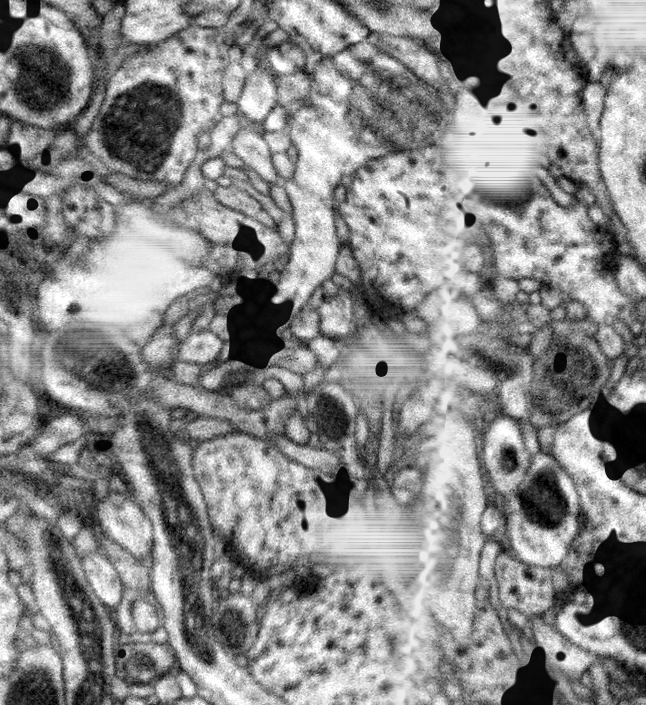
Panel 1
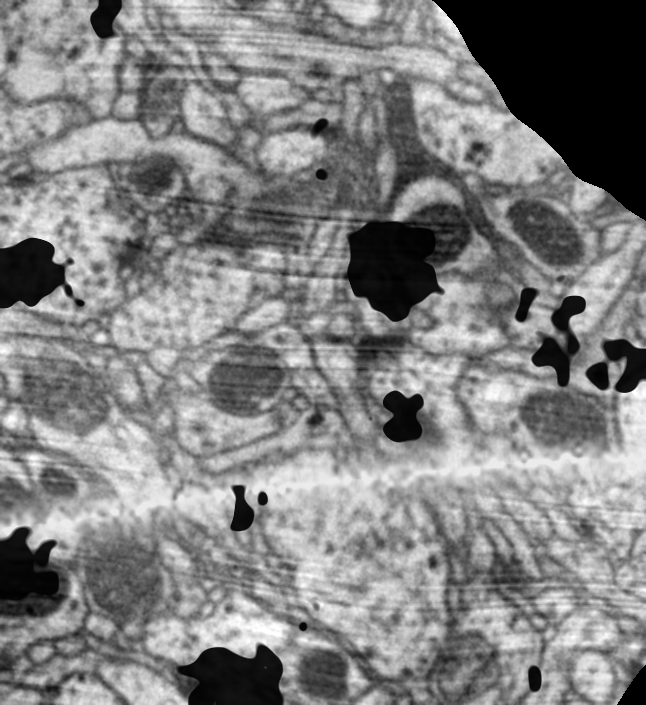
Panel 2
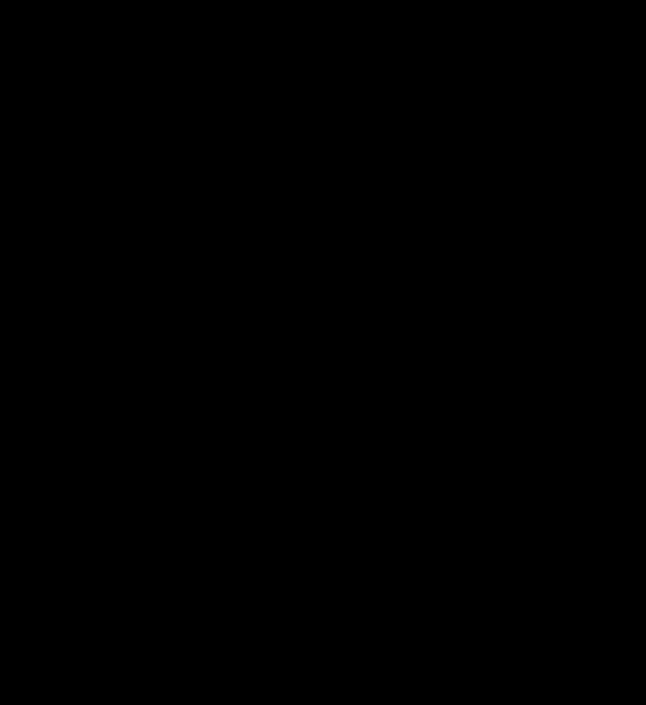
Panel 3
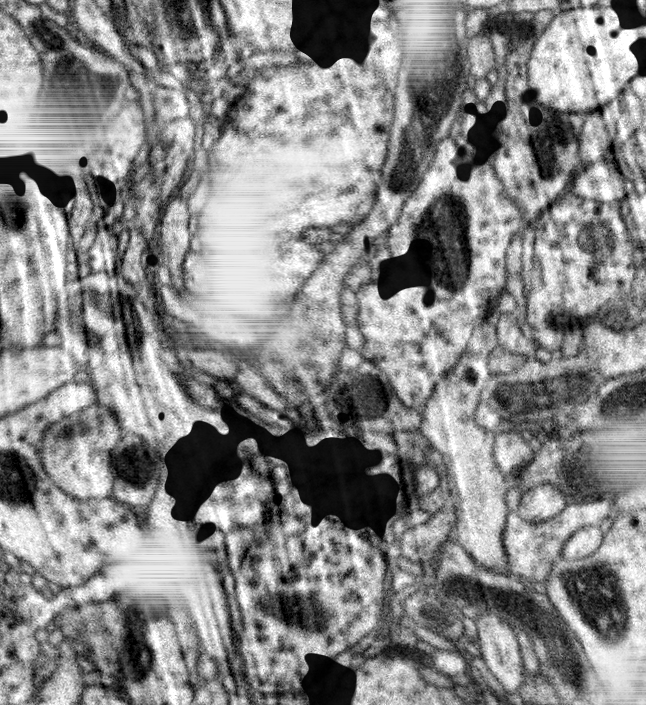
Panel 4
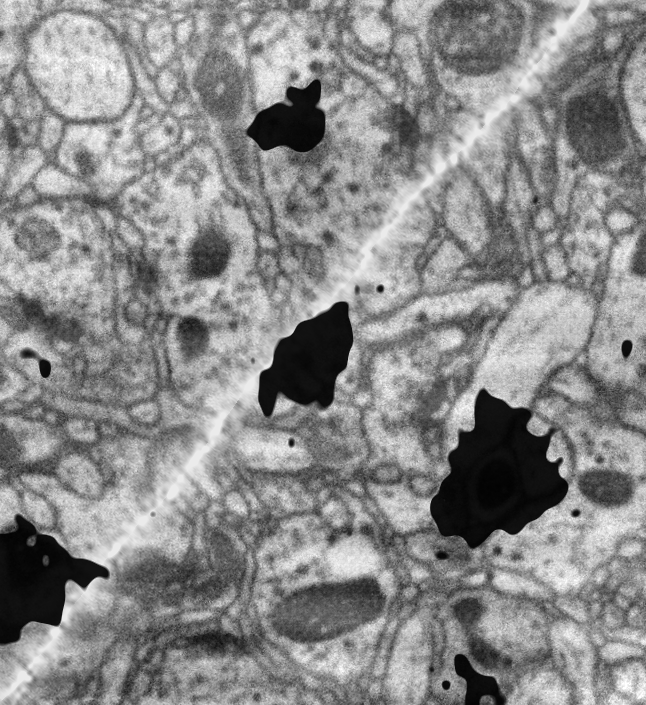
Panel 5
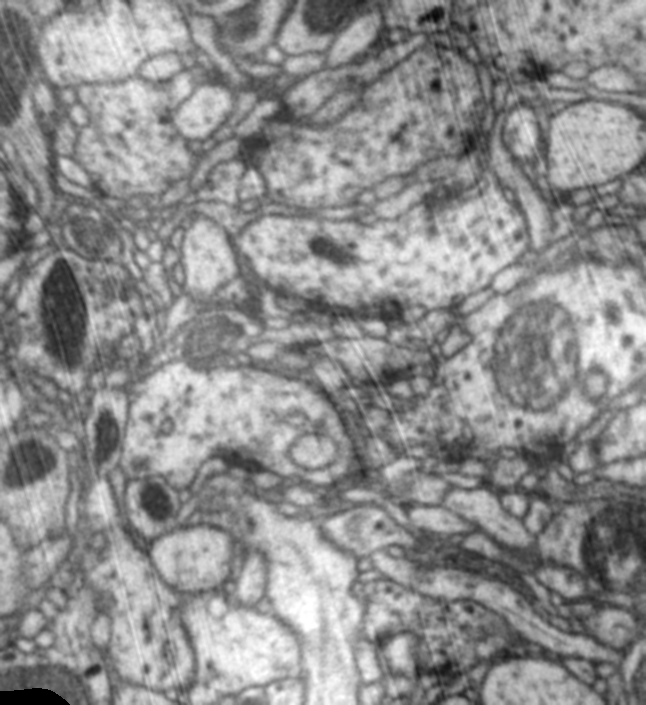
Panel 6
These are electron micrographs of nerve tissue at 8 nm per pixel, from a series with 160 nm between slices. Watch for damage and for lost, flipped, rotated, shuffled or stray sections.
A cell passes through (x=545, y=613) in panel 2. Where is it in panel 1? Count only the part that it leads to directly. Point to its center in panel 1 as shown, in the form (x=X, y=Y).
(x=289, y=59)

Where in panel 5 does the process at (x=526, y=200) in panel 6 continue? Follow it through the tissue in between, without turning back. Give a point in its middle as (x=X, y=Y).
(x=52, y=182)

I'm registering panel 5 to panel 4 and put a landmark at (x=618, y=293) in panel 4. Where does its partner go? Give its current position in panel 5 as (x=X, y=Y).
(x=16, y=286)

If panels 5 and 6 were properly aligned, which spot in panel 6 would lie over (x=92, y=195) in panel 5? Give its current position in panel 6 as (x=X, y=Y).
(x=487, y=143)

